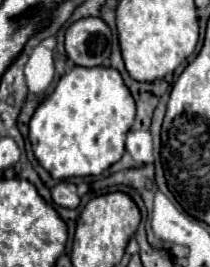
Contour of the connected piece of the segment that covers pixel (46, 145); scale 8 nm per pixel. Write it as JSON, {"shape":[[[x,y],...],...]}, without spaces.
{"shape":[[[75,65],[35,109],[29,123],[29,141],[37,161],[57,181],[99,175],[125,153],[125,135],[135,115],[135,101],[117,69]]]}

